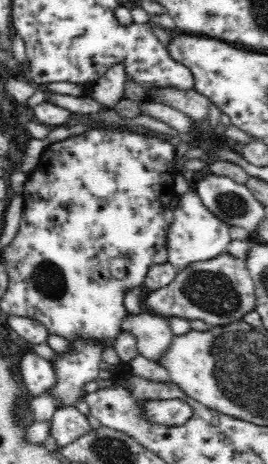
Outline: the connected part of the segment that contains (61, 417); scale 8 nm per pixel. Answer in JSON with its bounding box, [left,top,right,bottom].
[50,404,90,447]

